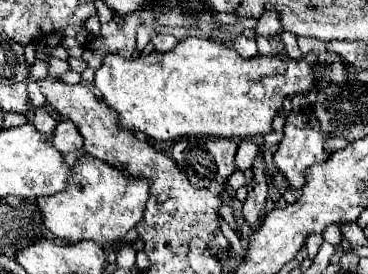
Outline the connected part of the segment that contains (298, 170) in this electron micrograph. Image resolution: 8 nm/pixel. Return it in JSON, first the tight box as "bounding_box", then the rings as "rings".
{"bounding_box":[273,112,329,188],"rings":[[[301,112],[301,114],[287,114],[285,118],[285,126],[283,126],[283,140],[279,142],[277,152],[273,154],[275,166],[277,170],[285,176],[287,184],[291,188],[303,188],[305,184],[305,170],[309,166],[321,164],[329,158],[329,154],[325,152],[325,136],[319,132],[317,128],[317,120],[313,118],[311,112]]]}

